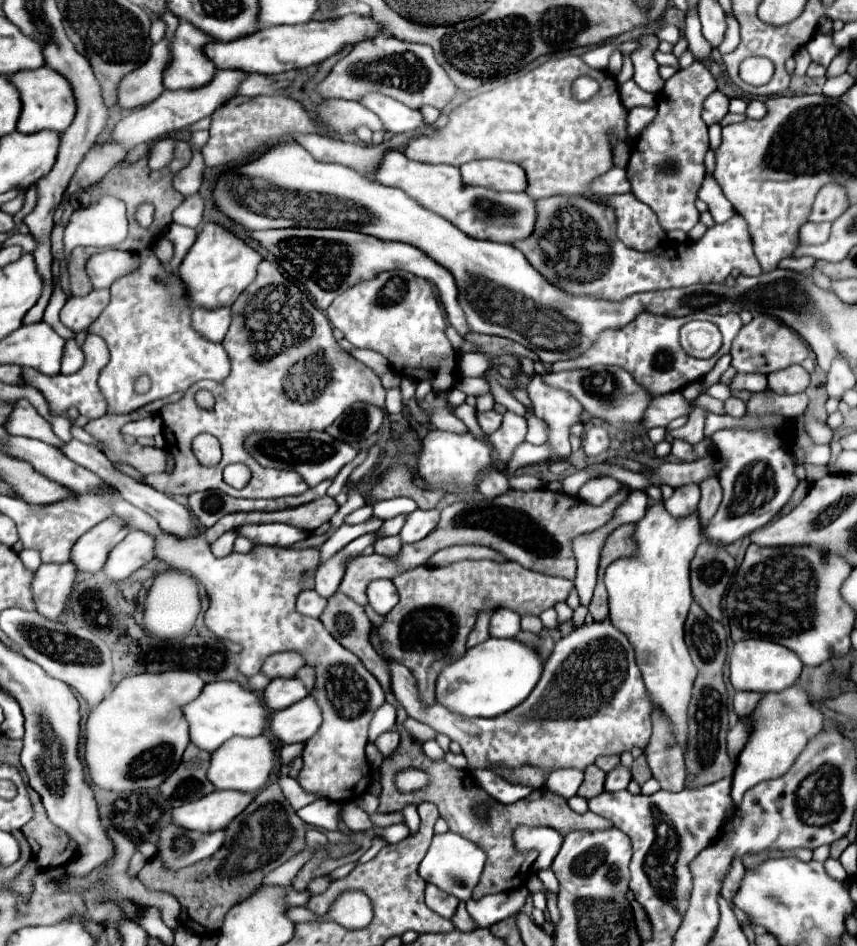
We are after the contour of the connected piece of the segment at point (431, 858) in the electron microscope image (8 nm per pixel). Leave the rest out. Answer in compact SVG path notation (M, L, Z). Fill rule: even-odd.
M447 831L443 835L433 837L433 843L431 843L425 859L419 865L419 875L427 883L433 883L439 889L443 889L445 893L449 893L461 901L467 901L467 899L471 899L473 887L479 883L485 859L487 857L485 857L485 851L481 847L477 847L469 839L463 839L463 837Z

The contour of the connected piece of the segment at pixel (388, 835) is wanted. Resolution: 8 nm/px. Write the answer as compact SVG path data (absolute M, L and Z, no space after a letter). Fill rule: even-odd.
M405 823L392 825L386 828L375 827L374 832L376 836L384 837L388 843L395 844L402 841L409 835L409 829Z

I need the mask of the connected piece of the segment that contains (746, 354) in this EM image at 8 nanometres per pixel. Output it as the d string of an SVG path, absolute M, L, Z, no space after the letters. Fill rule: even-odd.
M759 313L747 325L743 325L741 331L739 331L739 335L733 339L733 347L731 347L733 361L731 361L731 365L735 367L735 371L769 375L773 371L785 369L789 365L801 363L807 355L809 355L809 347L799 337L797 331L793 331L791 327L787 327L785 323L781 323L773 315Z

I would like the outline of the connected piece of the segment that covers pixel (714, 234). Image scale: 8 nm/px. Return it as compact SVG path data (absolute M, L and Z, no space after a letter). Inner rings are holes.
M553 195L539 199L535 209L539 215L533 235L513 247L517 247L547 281L569 295L623 301L639 291L682 288L693 283L725 283L735 267L741 269L743 275L761 273L759 261L753 253L751 235L747 231L747 221L741 215L707 229L699 241L679 243L665 239L655 251L639 252L629 249L615 237L615 213L611 205L595 203L577 195ZM593 235L607 235L605 247L611 251L593 251Z

